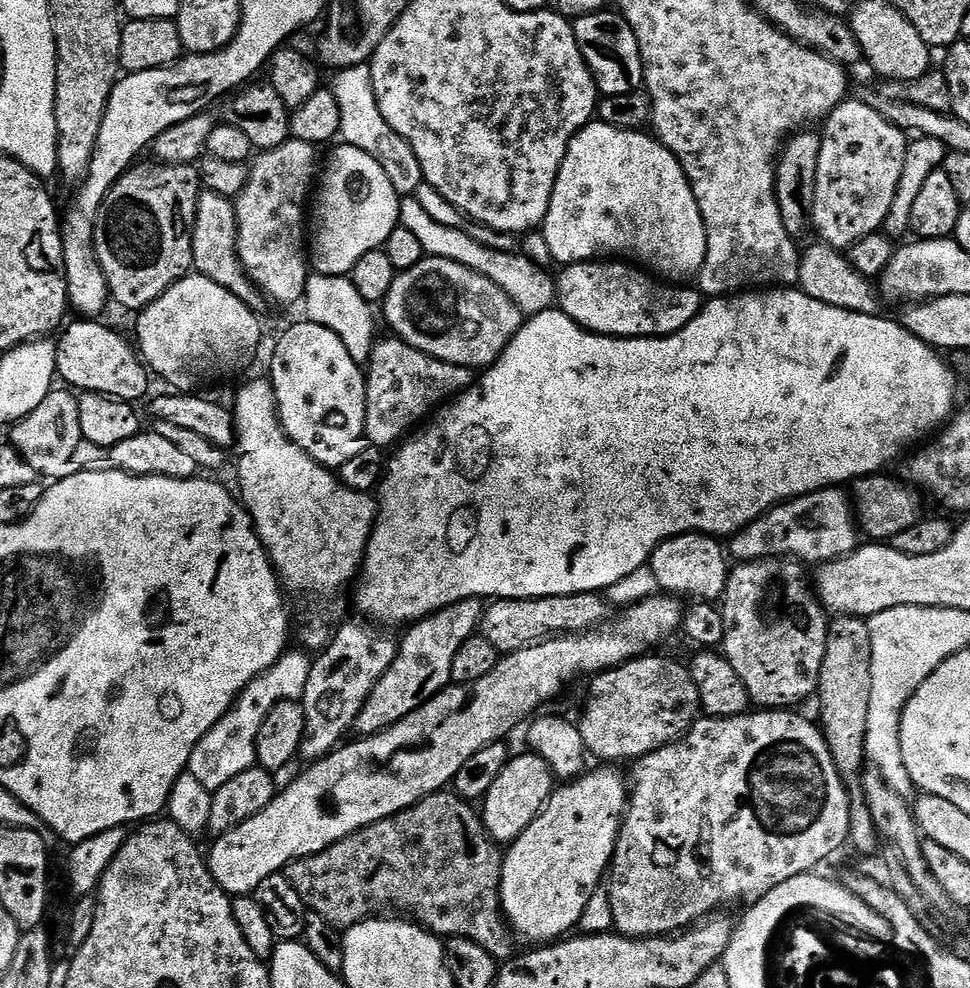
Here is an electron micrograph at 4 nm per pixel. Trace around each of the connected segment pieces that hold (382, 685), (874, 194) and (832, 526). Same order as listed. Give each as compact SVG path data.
M480 598L463 600L430 614L424 620L415 621L407 629L409 632L405 634L404 640L402 636L399 641L390 670L386 670L378 686L370 690L370 698L366 698L356 719L355 731L361 737L381 732L449 687L453 683L451 667L454 666L455 655L462 644L479 629L485 607L485 601Z
M845 99L827 117L828 129L822 132L818 154L818 178L812 211L812 228L820 235L817 237L830 247L841 250L847 250L862 238L883 229L898 194L910 143L909 137L901 129L895 128L878 110L874 110L863 99L852 99Z
M833 486L797 496L795 500L785 500L741 528L731 537L730 556L736 562L765 560L768 556L795 557L801 562L819 566L825 560L849 556L858 546L856 536L858 521L853 501L843 487Z

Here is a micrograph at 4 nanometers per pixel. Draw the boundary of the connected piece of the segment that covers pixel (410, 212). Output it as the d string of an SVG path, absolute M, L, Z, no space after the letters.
M404 198L400 201L400 224L418 242L422 242L425 253L429 256L446 258L490 278L492 284L497 284L508 297L525 314L535 314L537 312L549 311L557 303L556 281L550 275L547 276L545 269L534 261L530 261L524 255L512 253L512 250L500 251L496 248L489 248L478 243L469 235L464 228L451 228L436 222L434 218L426 214L415 198Z

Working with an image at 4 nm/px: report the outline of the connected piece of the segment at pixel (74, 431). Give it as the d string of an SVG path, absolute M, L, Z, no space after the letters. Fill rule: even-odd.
M53 390L46 394L46 398L42 398L41 404L35 410L30 410L26 418L10 428L12 447L19 450L22 458L30 462L32 469L41 477L59 477L67 469L64 467L75 461L76 451L80 448L82 426L78 422L78 399L71 391L63 391Z

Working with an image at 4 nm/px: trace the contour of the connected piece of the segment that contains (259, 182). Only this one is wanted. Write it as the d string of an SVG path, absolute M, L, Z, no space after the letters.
M291 138L282 146L261 151L251 161L242 194L234 200L236 249L240 261L253 284L269 301L299 305L305 295L310 275L310 256L306 251L306 209L318 180L316 152L317 145Z

